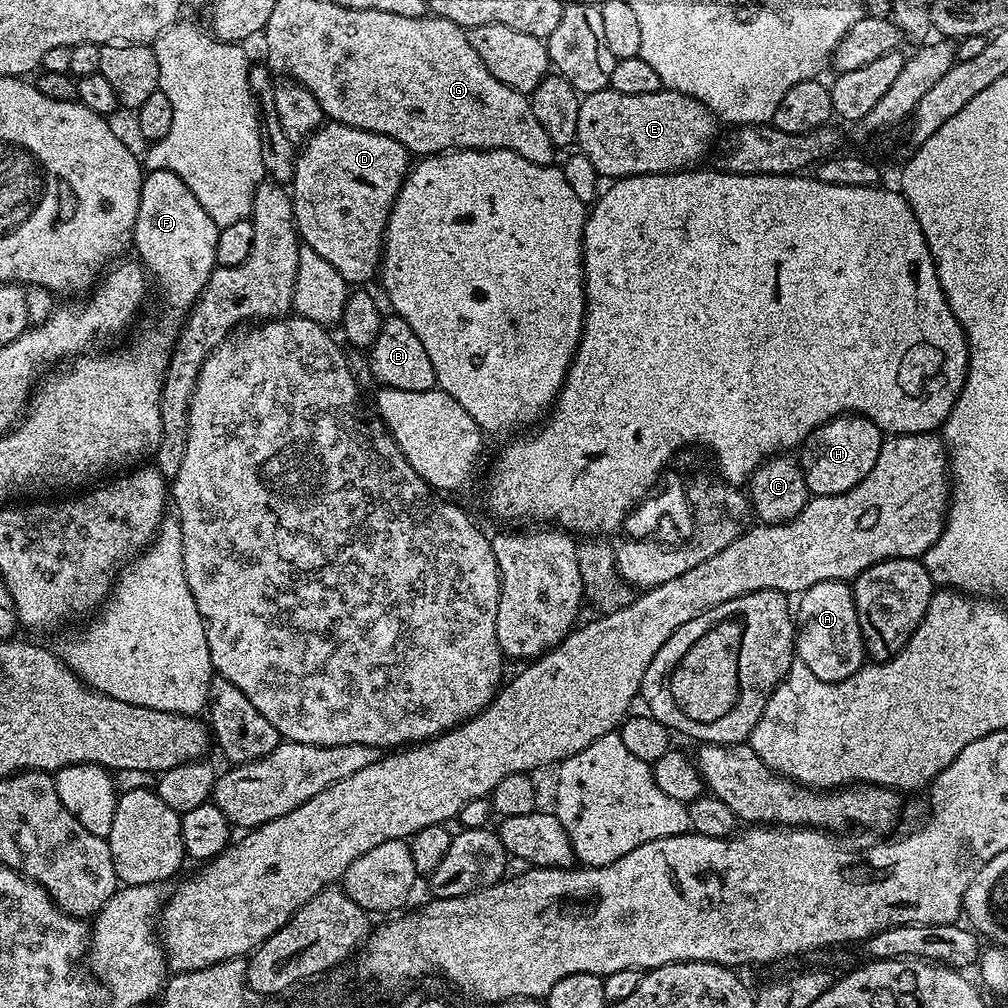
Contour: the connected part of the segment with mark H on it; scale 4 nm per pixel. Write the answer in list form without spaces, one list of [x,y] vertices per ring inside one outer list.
[[[845,414],[834,416],[822,426],[818,426],[807,438],[798,452],[798,459],[806,486],[812,496],[833,496],[849,492],[858,482],[874,470],[878,462],[880,447],[886,436],[874,422],[859,414]]]

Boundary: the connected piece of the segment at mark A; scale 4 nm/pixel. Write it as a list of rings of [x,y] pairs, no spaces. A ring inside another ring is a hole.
[[[823,580],[799,593],[798,600],[800,600],[800,609],[798,607],[795,609],[794,620],[798,625],[795,655],[798,657],[799,663],[810,666],[814,678],[822,678],[822,682],[831,684],[837,684],[850,678],[858,669],[864,667],[866,663],[864,639],[862,630],[858,626],[858,614],[851,587],[842,580]]]

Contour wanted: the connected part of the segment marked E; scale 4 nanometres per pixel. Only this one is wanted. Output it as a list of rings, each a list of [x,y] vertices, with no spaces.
[[[611,86],[598,90],[597,92],[587,93],[580,101],[578,110],[578,126],[576,127],[576,144],[579,151],[595,166],[597,173],[601,177],[619,178],[621,176],[645,176],[646,174],[658,174],[659,172],[682,172],[692,170],[697,167],[696,164],[708,152],[708,147],[712,144],[712,139],[716,136],[716,124],[718,117],[716,113],[709,110],[702,102],[695,100],[693,96],[687,96],[675,90],[661,90],[654,94],[622,94],[615,92]]]

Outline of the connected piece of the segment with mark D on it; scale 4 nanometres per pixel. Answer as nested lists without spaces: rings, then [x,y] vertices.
[[[335,122],[321,124],[297,151],[290,185],[296,231],[307,248],[338,270],[348,286],[364,286],[367,280],[377,279],[388,215],[409,171],[410,153],[402,142],[394,142],[394,138],[386,138],[386,134],[358,130]]]

